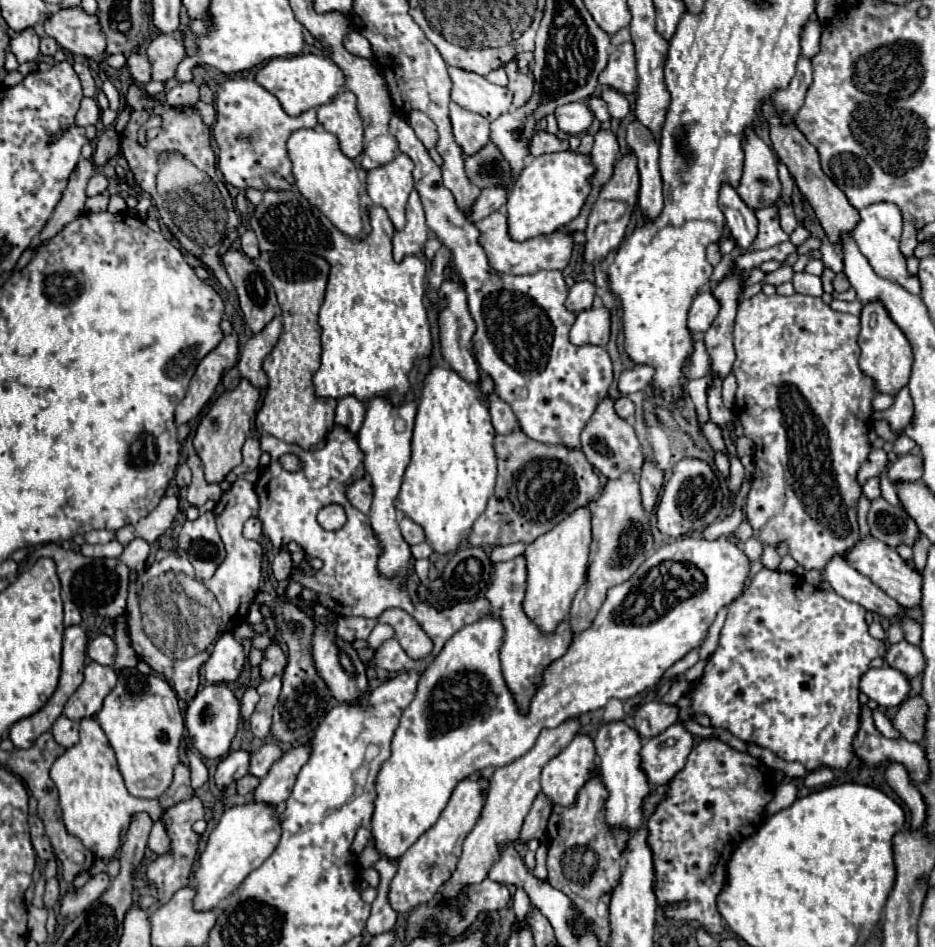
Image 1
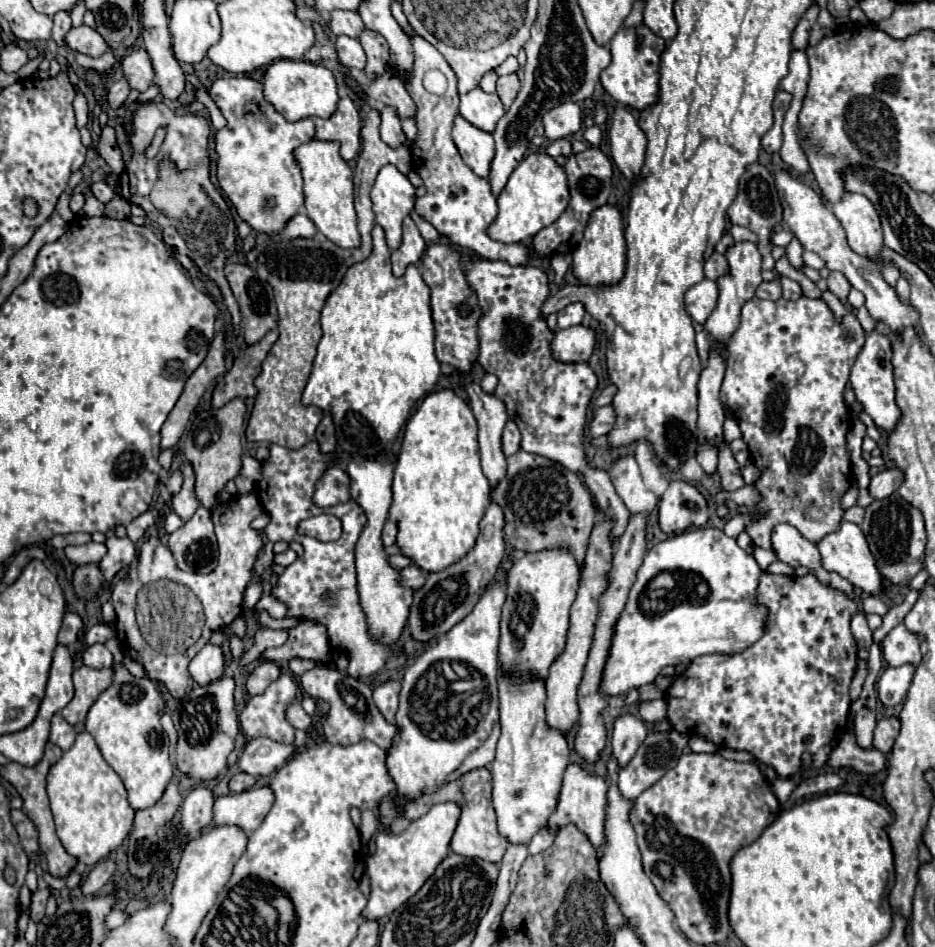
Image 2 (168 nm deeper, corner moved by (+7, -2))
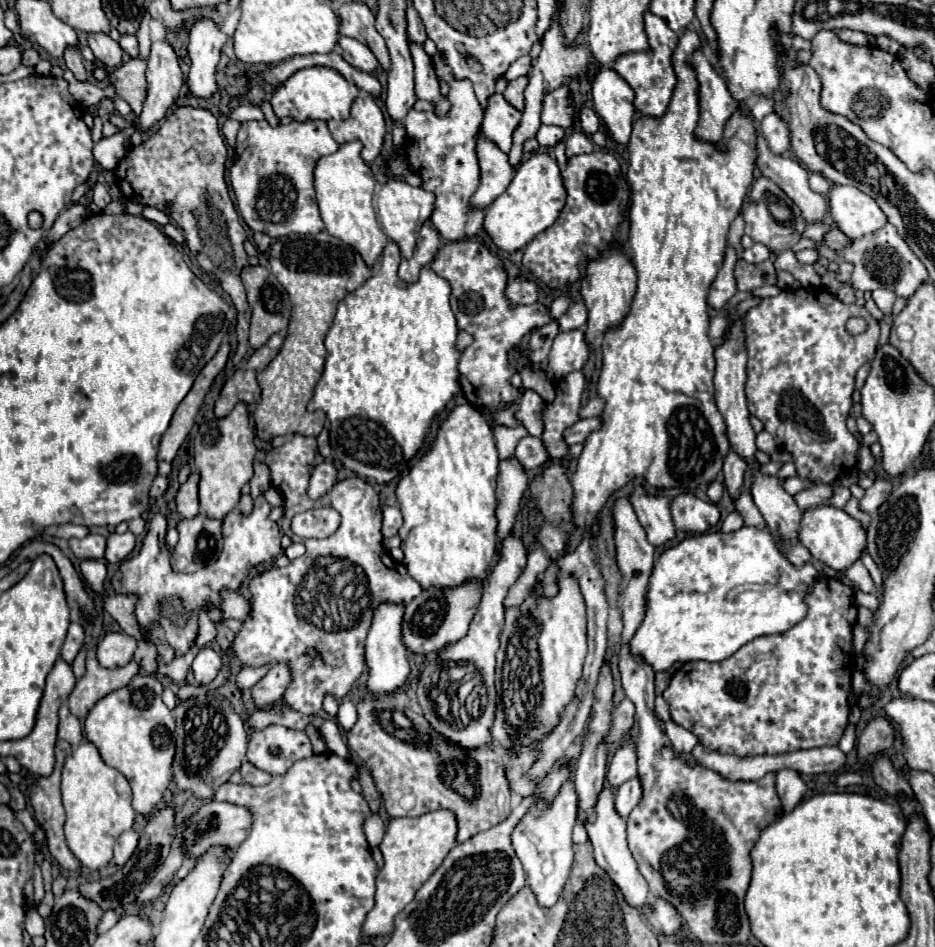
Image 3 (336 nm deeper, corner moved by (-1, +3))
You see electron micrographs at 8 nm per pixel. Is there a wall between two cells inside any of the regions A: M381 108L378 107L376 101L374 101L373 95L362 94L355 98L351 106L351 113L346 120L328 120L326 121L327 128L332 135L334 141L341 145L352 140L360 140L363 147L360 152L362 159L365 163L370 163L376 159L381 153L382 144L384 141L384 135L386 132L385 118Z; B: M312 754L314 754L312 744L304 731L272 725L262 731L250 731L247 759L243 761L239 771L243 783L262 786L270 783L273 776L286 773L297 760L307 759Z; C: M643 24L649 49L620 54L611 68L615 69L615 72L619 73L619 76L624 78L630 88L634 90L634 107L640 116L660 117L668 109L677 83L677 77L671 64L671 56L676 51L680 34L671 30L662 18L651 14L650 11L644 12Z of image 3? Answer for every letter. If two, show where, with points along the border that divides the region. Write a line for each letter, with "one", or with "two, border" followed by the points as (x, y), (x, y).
A: one
B: two, border (246, 759), (260, 769), (267, 771), (272, 777)
C: one

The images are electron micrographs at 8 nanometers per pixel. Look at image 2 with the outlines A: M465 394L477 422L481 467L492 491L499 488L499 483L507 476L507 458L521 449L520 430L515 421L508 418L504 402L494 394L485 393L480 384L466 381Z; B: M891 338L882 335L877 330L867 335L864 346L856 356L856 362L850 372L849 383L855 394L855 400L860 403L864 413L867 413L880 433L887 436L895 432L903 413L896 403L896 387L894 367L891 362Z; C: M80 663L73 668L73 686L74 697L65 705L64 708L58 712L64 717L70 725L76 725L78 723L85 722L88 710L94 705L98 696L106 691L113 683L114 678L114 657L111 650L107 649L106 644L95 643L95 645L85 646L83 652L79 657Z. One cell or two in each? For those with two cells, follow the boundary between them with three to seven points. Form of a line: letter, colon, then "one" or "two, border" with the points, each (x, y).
A: two, border (509, 419), (505, 423), (501, 435), (501, 450), (506, 458)
B: one
C: two, border (80, 663), (82, 662), (92, 668), (112, 668)

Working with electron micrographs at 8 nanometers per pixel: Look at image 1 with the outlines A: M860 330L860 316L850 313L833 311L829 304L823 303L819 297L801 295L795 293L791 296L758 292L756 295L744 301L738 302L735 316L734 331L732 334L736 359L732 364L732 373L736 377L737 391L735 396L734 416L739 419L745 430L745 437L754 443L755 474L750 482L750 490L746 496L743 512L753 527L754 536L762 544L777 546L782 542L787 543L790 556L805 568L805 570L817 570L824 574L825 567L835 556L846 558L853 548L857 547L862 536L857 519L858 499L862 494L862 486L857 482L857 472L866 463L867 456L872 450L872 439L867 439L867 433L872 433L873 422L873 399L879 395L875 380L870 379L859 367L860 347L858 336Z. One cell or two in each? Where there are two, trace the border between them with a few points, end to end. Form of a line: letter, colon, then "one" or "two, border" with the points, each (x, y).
A: one

